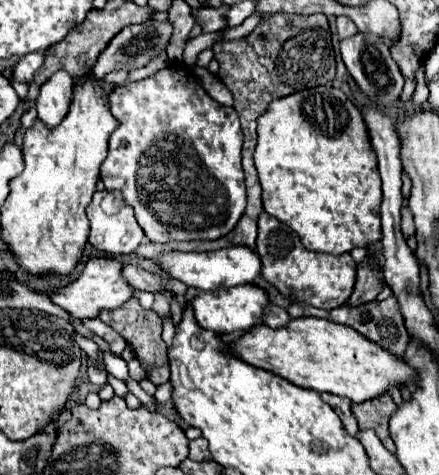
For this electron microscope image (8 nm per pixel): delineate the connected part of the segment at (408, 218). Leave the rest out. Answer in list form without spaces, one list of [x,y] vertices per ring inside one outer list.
[[[409,208],[401,210],[401,234],[405,234],[407,238],[415,234],[415,224],[413,224],[413,216]]]

